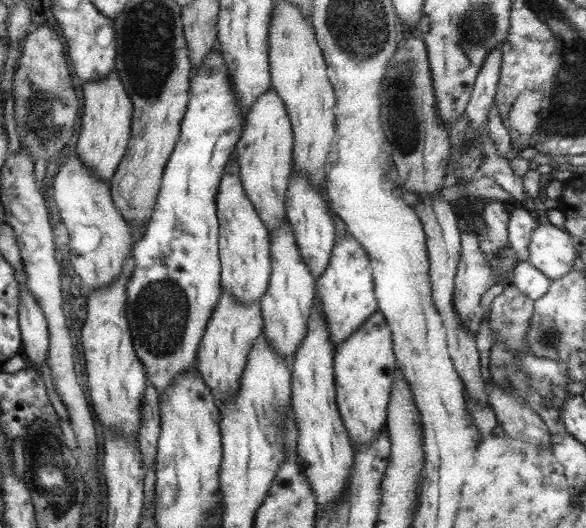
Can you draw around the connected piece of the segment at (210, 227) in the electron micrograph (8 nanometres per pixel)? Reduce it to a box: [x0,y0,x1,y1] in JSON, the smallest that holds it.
[126,47,243,398]

